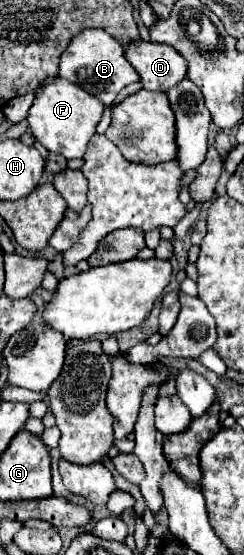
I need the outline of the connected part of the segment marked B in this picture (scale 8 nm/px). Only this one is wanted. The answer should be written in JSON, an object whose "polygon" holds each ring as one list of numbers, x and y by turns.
{"polygon":[[88,28,86,32,78,34,72,38,70,46,66,48,66,52,60,58,60,72,58,76,82,86,86,92,94,94,96,98,100,98,104,102,104,106,108,108,116,94,128,86,138,82,136,70,132,68,132,64,128,64,126,56,124,56,124,48,104,30,96,30,96,28]]}

